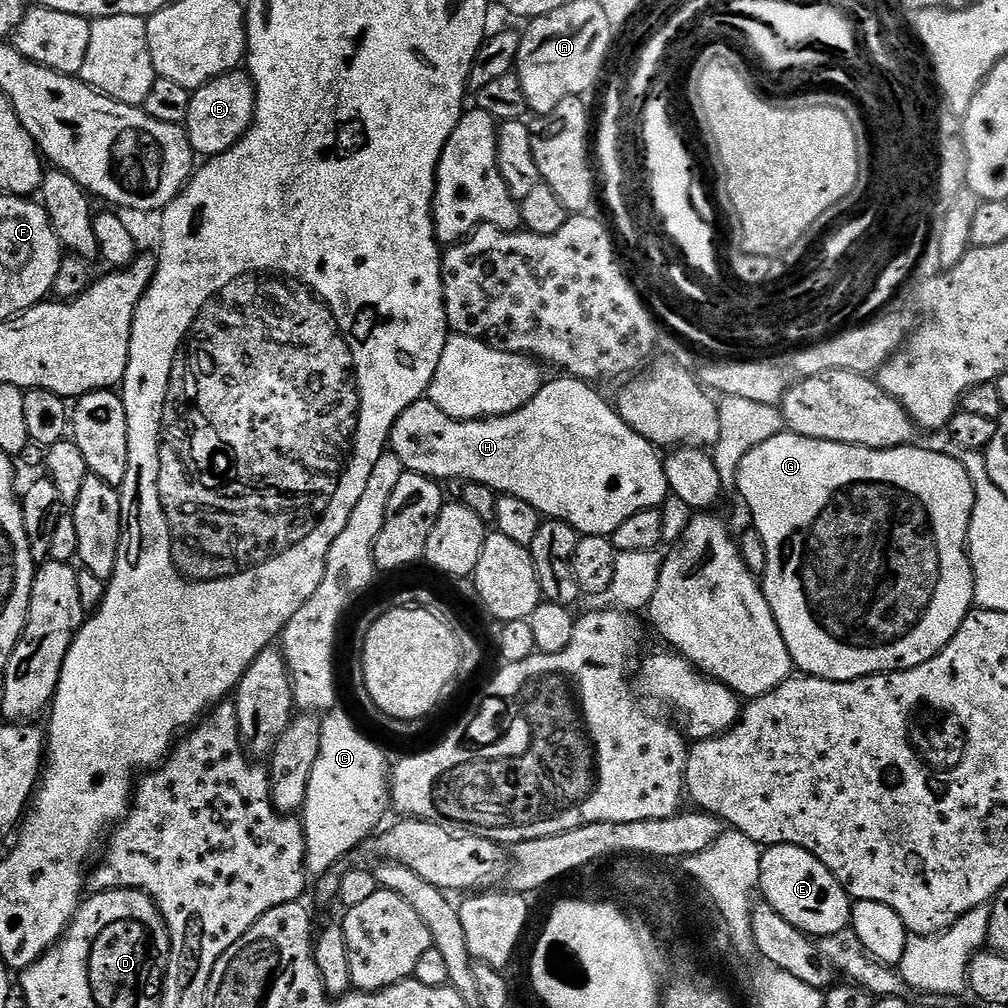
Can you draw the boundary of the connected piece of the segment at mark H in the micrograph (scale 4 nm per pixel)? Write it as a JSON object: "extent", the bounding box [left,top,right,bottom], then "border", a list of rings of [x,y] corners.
{"extent":[391,378,670,537],"border":[[[571,378],[560,379],[564,380],[549,379],[545,382],[538,390],[538,394],[534,394],[534,398],[530,398],[530,402],[526,402],[526,406],[522,406],[505,416],[491,416],[485,420],[455,420],[446,414],[442,414],[442,410],[438,410],[438,406],[434,406],[431,400],[427,398],[415,400],[396,419],[396,425],[392,427],[391,451],[396,453],[396,456],[404,464],[407,471],[417,472],[423,476],[431,476],[437,482],[447,482],[450,480],[482,482],[482,486],[490,486],[497,494],[522,498],[522,502],[530,502],[530,506],[534,506],[534,510],[538,510],[541,517],[566,522],[580,536],[611,537],[612,532],[618,530],[618,526],[622,526],[622,522],[626,522],[626,518],[630,518],[630,514],[638,514],[638,510],[646,510],[647,508],[660,508],[664,501],[668,499],[670,489],[668,479],[664,473],[664,460],[662,456],[656,453],[659,451],[657,451],[649,440],[642,438],[633,428],[626,426],[626,422],[622,422],[622,418],[616,412],[615,407],[609,401],[607,404],[592,389],[595,387],[591,383]]]}

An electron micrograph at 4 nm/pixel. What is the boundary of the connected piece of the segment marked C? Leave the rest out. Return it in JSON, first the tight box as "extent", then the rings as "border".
{"extent":[302,706,390,878],"border":[[[337,706],[323,717],[320,726],[322,746],[318,750],[318,762],[314,762],[314,770],[310,774],[310,786],[306,790],[306,802],[302,809],[306,834],[304,867],[312,878],[325,876],[331,868],[337,867],[343,856],[350,855],[364,839],[367,841],[385,823],[384,815],[390,812],[390,760],[384,757],[383,750],[374,741],[367,740],[356,729],[355,722],[342,708]]]}

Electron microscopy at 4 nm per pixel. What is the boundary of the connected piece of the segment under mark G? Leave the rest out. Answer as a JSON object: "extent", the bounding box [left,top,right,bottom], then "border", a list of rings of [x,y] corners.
{"extent":[736,430,976,680],"border":[[[785,430],[779,432],[774,438],[770,438],[770,442],[762,442],[762,446],[754,446],[754,450],[750,450],[750,454],[746,454],[738,462],[737,468],[740,469],[736,472],[736,484],[740,487],[740,496],[744,499],[749,514],[752,515],[751,527],[758,530],[758,534],[766,546],[766,570],[762,574],[762,587],[766,594],[766,602],[770,602],[774,622],[778,622],[778,630],[786,642],[786,650],[790,654],[793,665],[801,673],[809,676],[821,676],[824,680],[857,680],[863,676],[879,676],[881,672],[901,672],[902,670],[910,670],[914,666],[922,666],[922,662],[930,662],[930,658],[937,656],[952,641],[964,619],[967,618],[969,612],[973,611],[974,574],[972,573],[972,561],[968,558],[968,527],[970,526],[976,495],[974,494],[974,486],[970,482],[970,474],[966,474],[964,467],[953,456],[947,456],[928,446],[925,446],[925,448],[916,447],[860,448],[857,444],[839,444],[838,442],[826,442],[825,440],[796,436],[793,432]]]}

